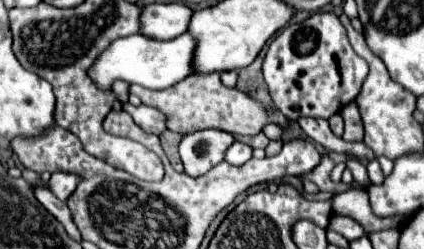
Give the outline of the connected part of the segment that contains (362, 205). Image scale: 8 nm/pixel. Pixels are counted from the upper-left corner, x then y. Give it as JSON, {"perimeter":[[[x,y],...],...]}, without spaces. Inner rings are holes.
{"perimeter":[[[351,187],[345,193],[337,193],[333,199],[333,215],[345,215],[359,221],[365,231],[399,229],[407,215],[403,217],[377,217],[369,205],[369,197],[361,187]]]}

